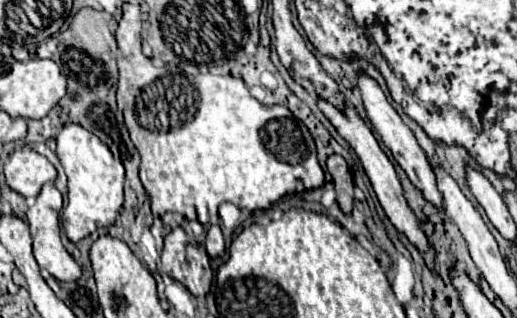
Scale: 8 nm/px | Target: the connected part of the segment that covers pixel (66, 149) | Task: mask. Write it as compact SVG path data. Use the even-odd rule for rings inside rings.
M67 124L57 136L57 156L69 178L69 198L63 209L63 228L71 242L93 234L97 228L113 226L119 208L123 206L125 169L122 162L117 162L111 150L89 130Z

